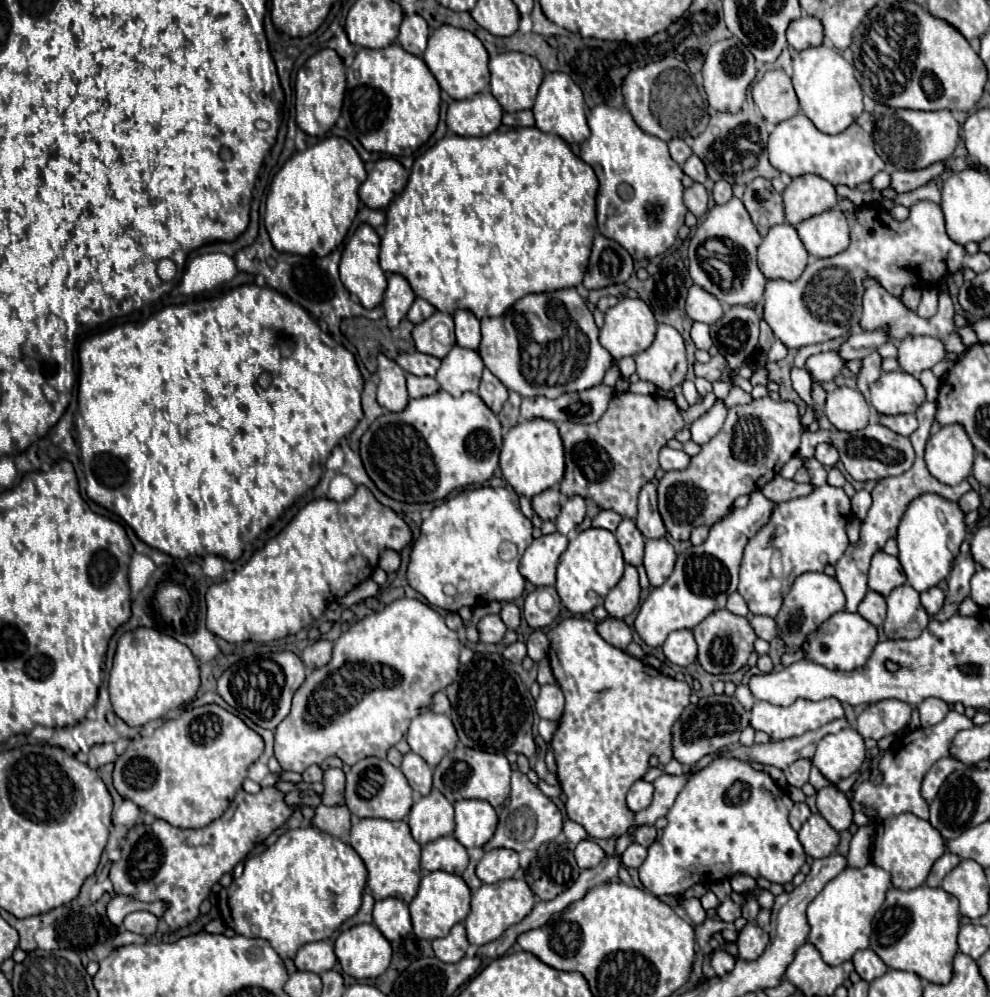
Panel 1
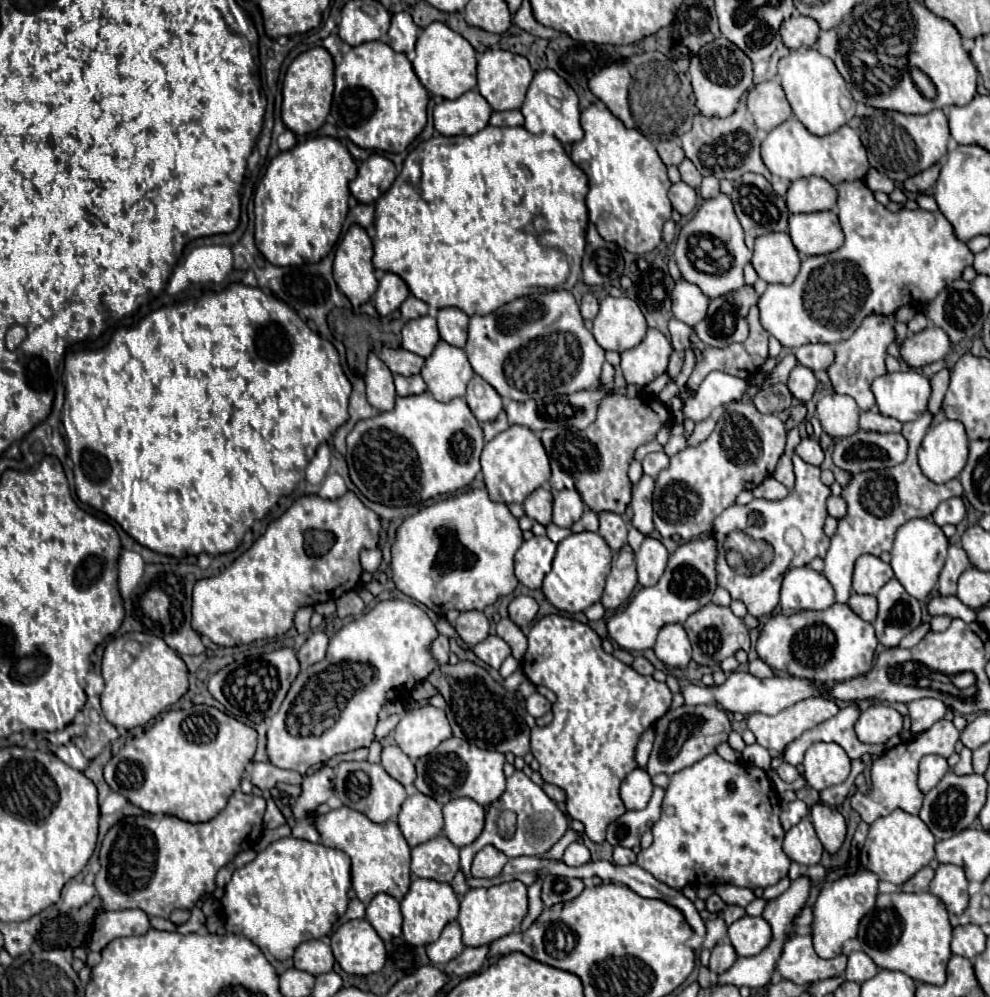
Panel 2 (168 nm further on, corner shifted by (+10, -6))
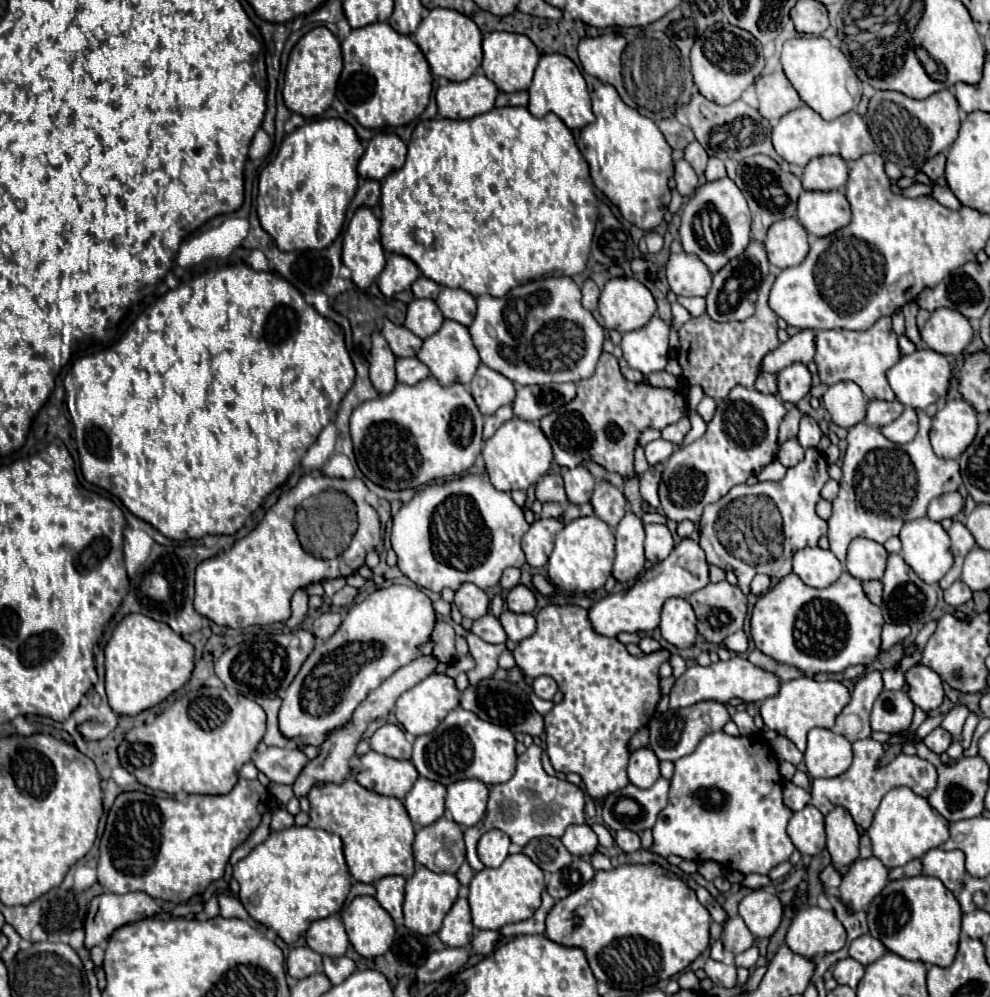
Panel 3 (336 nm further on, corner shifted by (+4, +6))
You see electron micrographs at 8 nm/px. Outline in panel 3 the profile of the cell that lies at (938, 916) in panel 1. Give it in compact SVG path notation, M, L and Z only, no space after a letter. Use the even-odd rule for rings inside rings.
M918 875L890 881L868 905L866 913L870 935L880 939L892 953L908 961L924 961L940 967L952 965L958 951L962 911L954 893L940 879Z

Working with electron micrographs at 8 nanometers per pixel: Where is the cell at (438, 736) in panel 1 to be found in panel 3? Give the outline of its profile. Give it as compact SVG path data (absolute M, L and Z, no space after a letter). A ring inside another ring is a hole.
M432 673L426 679L422 679L418 685L414 685L412 689L404 691L398 701L396 701L396 719L404 725L404 729L418 737L418 735L426 735L432 733L438 723L460 703L460 691L454 683L452 677L448 677L446 673Z

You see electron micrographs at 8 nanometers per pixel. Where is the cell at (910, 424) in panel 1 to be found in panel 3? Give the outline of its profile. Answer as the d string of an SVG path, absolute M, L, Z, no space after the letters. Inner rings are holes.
M868 401L866 421L874 427L884 427L900 417L904 405L900 401Z

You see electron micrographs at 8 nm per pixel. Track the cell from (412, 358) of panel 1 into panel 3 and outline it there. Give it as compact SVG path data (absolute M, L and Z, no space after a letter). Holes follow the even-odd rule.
M384 319L382 335L386 337L386 341L396 357L414 357L422 347L420 337L416 337L412 331L408 331L402 325L394 325L390 319Z

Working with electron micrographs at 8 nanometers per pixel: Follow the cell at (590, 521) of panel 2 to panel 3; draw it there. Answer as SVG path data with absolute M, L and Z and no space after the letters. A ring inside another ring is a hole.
M570 503L570 505L564 509L564 513L562 513L564 523L570 523L570 521L574 521L574 519L578 519L578 517L584 517L584 515L592 515L590 503L584 503L584 505L572 505L572 503Z

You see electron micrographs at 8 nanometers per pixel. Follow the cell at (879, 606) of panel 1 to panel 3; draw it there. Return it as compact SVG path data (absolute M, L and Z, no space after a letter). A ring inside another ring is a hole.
M864 581L864 593L866 597L874 603L874 605L880 605L882 603L882 583L880 581Z

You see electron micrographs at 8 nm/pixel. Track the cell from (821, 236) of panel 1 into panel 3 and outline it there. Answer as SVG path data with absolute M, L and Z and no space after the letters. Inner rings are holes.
M802 191L798 221L816 237L826 237L850 223L850 205L842 191Z

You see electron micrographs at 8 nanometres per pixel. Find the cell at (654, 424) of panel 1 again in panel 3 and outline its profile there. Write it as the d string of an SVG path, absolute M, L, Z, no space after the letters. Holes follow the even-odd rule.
M603 352L594 375L576 385L576 399L546 415L540 421L540 429L552 445L554 463L576 467L584 459L592 459L608 471L630 477L634 473L632 463L640 431L646 427L664 429L686 413L688 407L684 395L672 389L658 389L648 383L628 381L620 371L618 359L612 353Z

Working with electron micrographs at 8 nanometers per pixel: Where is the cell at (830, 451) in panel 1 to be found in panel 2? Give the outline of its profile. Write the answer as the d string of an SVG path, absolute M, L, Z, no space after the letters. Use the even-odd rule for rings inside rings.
M804 437L802 439L802 443L796 447L796 455L798 457L802 457L806 463L810 463L810 465L822 465L822 461L824 461L824 451L822 451L822 447L818 445L818 441L814 441L814 439L810 439L810 437Z

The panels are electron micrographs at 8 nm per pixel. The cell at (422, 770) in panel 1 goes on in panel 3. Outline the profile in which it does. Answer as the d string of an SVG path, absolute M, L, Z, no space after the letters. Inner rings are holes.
M384 723L380 729L376 729L368 743L370 749L394 759L410 759L412 755L412 743L406 739L404 731L392 723Z

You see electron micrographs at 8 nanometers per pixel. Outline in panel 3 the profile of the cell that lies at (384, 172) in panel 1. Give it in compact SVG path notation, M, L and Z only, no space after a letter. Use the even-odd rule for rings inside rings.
M376 133L358 163L358 173L364 179L382 181L392 171L398 171L406 159L406 143L396 133Z

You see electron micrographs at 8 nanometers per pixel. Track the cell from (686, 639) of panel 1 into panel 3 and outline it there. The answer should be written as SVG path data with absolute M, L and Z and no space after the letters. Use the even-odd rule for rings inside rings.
M672 597L662 607L660 617L662 637L676 645L678 649L686 649L694 645L696 639L696 615L686 599Z

